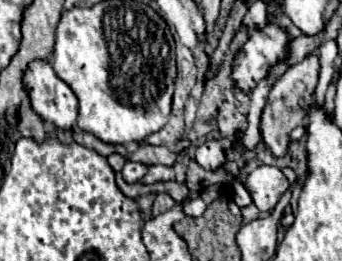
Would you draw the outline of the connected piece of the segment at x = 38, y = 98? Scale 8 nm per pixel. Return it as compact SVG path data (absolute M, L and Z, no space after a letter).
M32 61L24 85L28 89L34 111L54 123L58 129L74 129L78 119L78 97L70 91L68 83L62 83L54 69L46 61Z

